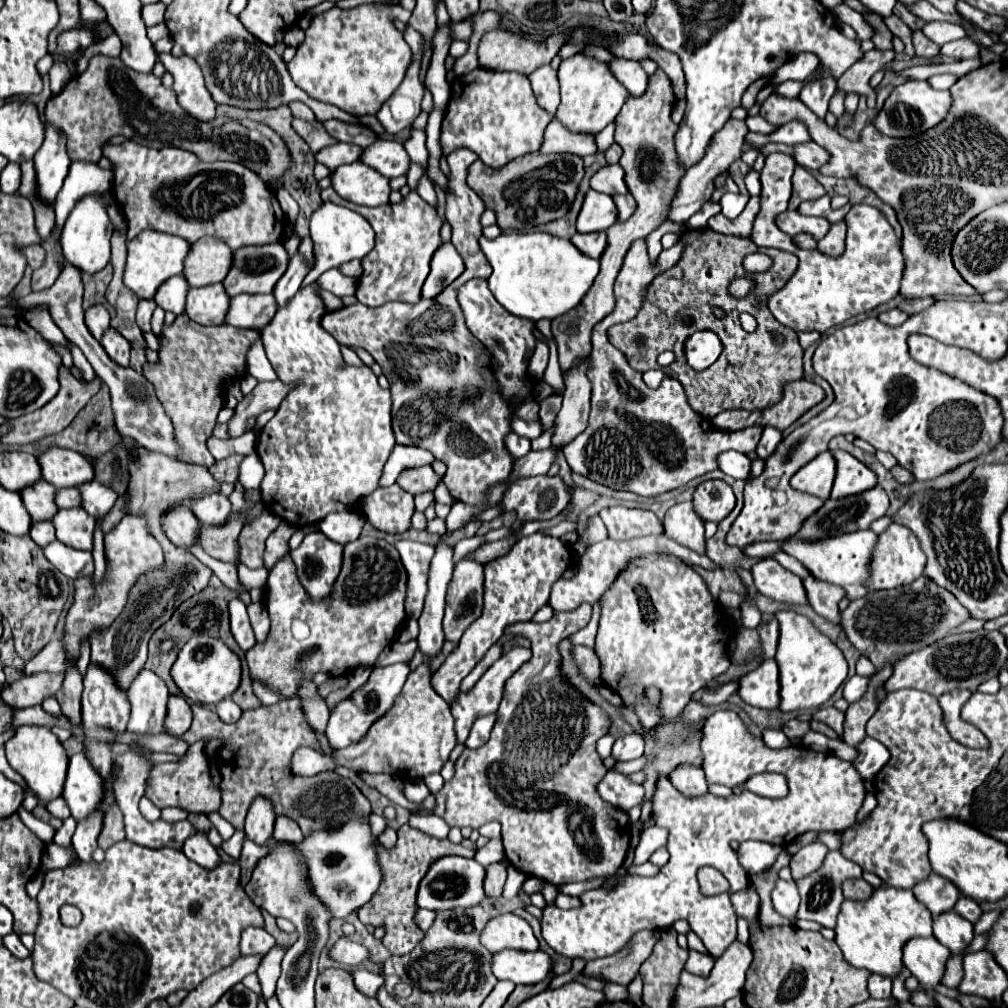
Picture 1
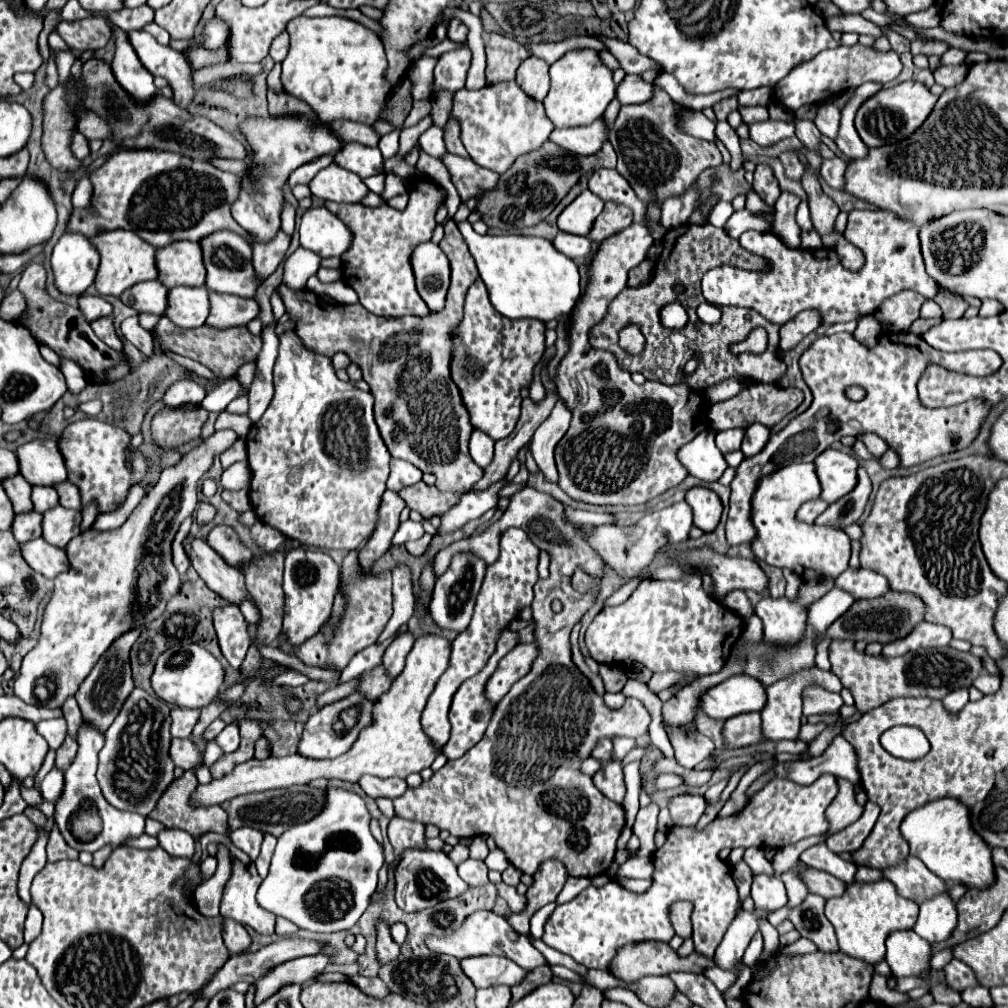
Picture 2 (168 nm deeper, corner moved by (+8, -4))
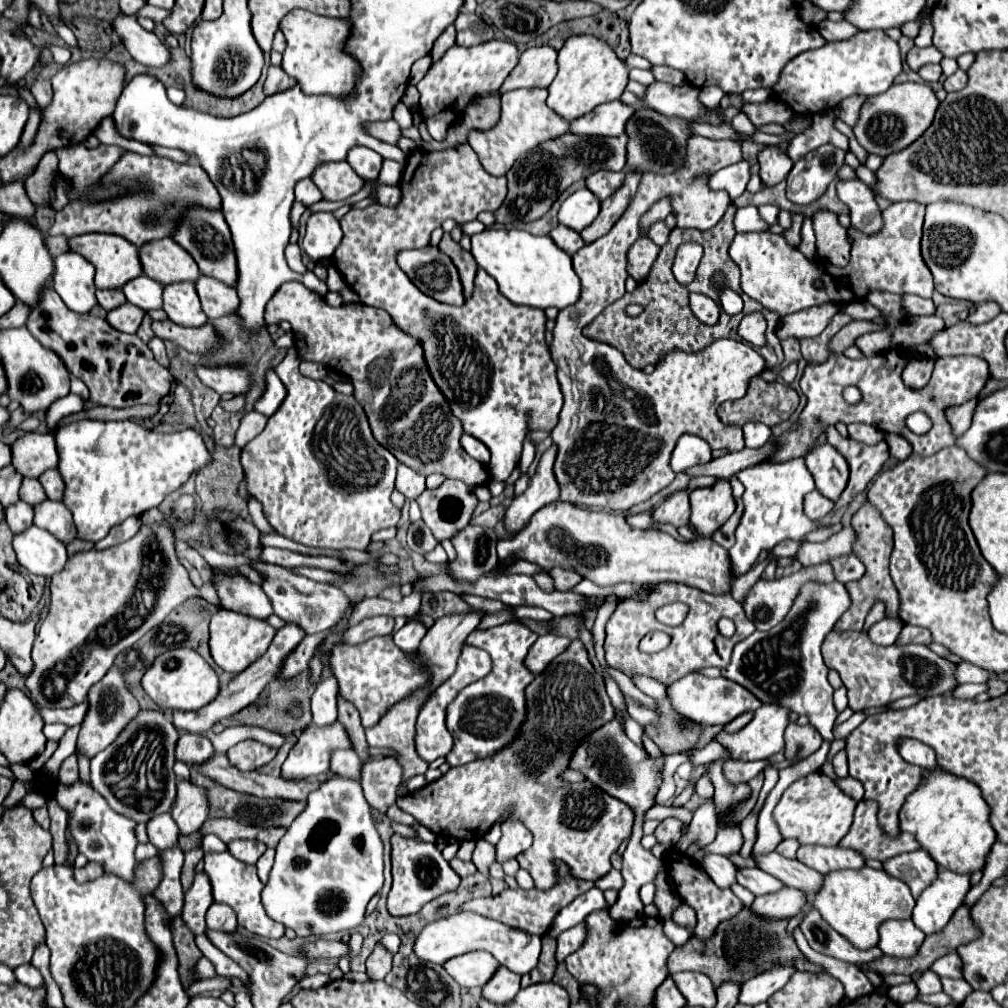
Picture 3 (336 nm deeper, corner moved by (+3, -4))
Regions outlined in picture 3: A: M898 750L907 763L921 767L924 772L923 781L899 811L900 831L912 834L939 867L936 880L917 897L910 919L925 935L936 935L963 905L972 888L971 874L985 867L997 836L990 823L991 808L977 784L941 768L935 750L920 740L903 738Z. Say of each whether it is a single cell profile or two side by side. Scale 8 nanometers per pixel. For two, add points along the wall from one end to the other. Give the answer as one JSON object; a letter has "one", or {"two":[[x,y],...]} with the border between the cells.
{"A":{"two":[[939,868],[946,868],[970,875]]}}

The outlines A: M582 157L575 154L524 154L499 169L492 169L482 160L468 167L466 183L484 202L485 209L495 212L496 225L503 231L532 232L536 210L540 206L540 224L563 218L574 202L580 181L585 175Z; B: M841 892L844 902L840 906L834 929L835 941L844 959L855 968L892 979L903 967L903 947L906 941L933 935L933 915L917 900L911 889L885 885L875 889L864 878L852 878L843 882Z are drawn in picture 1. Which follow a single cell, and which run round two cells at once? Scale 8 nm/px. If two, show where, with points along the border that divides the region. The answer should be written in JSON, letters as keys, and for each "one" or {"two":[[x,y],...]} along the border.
{"A":"one","B":{"two":[[875,889],[864,899],[844,899]]}}

